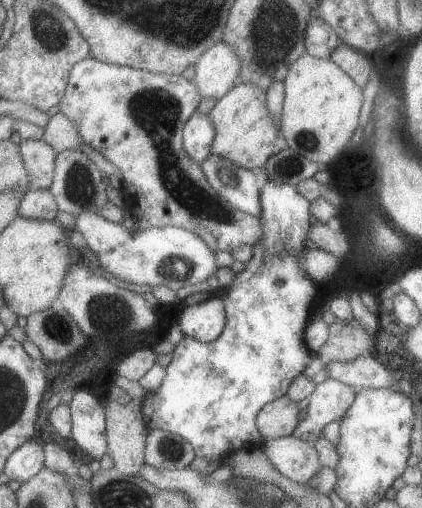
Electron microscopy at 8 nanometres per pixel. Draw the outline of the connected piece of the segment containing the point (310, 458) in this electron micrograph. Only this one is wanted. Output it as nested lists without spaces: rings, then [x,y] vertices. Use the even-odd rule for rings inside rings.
[[[293,435],[264,440],[261,448],[281,475],[298,484],[306,484],[322,467],[314,443]]]

